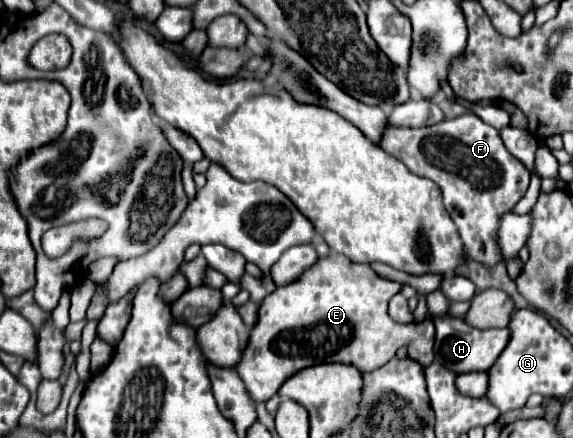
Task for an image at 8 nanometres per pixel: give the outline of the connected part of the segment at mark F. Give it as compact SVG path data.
M462 114L426 128L388 126L380 146L404 162L410 172L440 186L444 206L460 230L466 256L470 260L482 262L486 266L502 260L494 238L498 220L526 194L530 172L506 150L496 128L484 124L476 114Z

